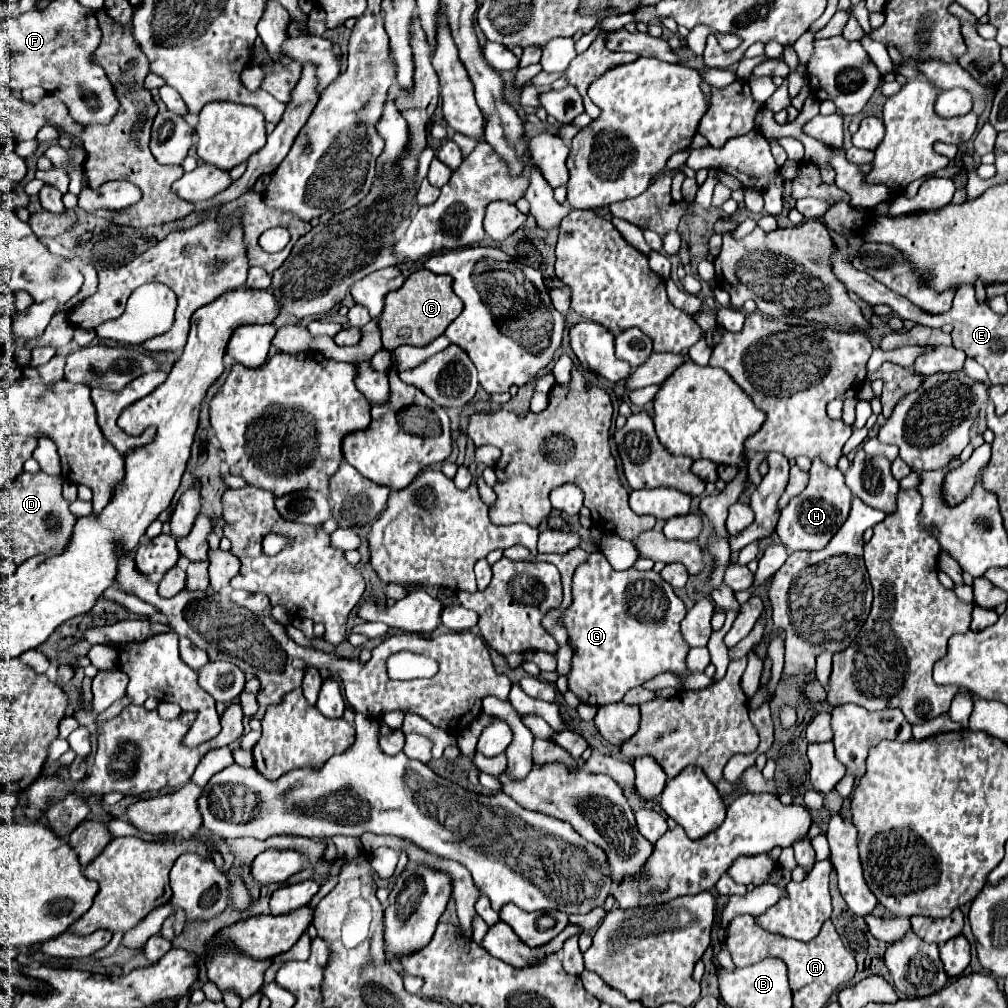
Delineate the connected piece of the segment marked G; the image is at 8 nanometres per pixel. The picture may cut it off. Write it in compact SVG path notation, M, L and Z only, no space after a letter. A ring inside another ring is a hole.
M592 552L588 562L580 564L574 574L572 594L574 594L574 600L564 614L568 636L576 646L574 660L572 660L572 672L568 674L568 688L584 704L604 706L604 704L620 702L628 690L640 686L642 682L662 672L678 674L682 682L682 690L700 690L712 682L706 678L704 672L690 672L686 666L686 654L690 648L686 646L680 634L680 622L684 620L688 610L684 602L674 594L672 586L664 582L658 572L654 570L638 572L636 568L618 572L610 566L604 554Z

